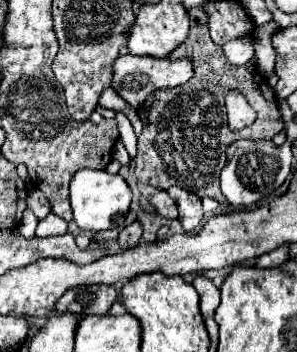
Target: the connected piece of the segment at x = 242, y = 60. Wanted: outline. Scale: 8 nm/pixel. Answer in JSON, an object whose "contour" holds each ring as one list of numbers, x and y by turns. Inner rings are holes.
{"contour":[[233,39,229,43,223,45,225,57,229,59,229,63,233,65,245,65,253,59,253,41,245,41,245,39]]}

